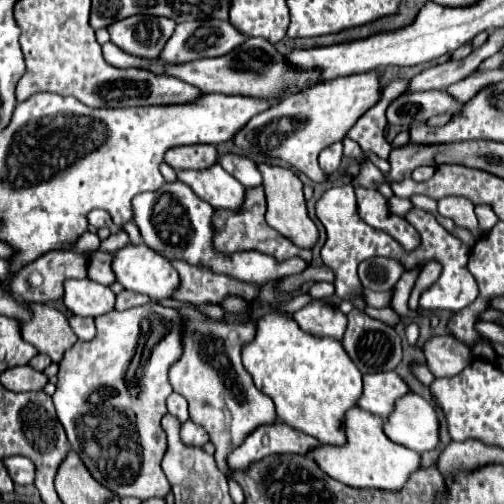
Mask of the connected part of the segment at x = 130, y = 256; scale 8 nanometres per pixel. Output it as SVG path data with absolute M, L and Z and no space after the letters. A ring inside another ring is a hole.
M127 244L125 248L121 248L115 258L111 268L115 270L117 282L123 284L125 290L137 292L137 294L145 294L151 298L151 302L159 302L159 300L167 300L175 294L175 290L179 288L179 276L175 272L175 268L171 266L169 260L163 260L163 256L159 256L157 252L151 252L151 248L147 248L145 244L133 246Z

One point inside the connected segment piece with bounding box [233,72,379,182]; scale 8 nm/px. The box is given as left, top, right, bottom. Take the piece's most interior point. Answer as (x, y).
(295, 130)

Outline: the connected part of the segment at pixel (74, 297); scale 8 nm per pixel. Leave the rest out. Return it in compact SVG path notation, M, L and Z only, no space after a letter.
M67 280L65 282L65 306L77 316L103 316L113 310L115 294L111 288L93 280Z

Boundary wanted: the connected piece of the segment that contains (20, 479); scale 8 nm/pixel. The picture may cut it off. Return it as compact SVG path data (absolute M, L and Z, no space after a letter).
M11 456L5 458L5 468L15 484L33 484L35 482L35 464L25 456Z

